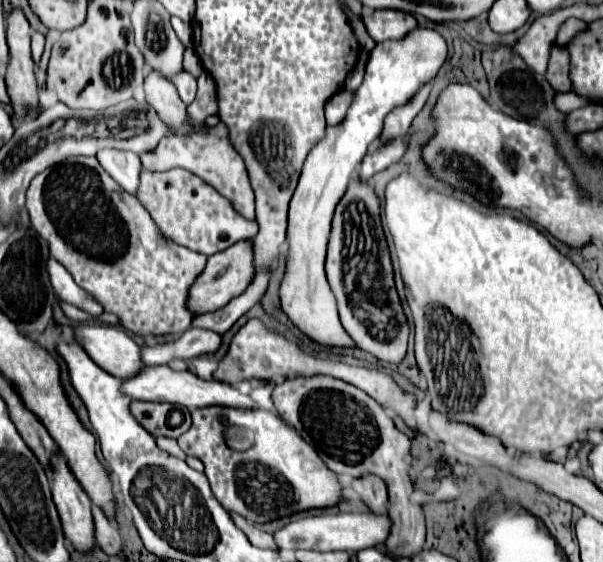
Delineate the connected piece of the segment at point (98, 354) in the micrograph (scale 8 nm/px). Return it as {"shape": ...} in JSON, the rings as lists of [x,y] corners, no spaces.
{"shape":[[[76,326],[74,338],[106,372],[118,378],[132,376],[140,368],[138,344],[116,326]]]}

